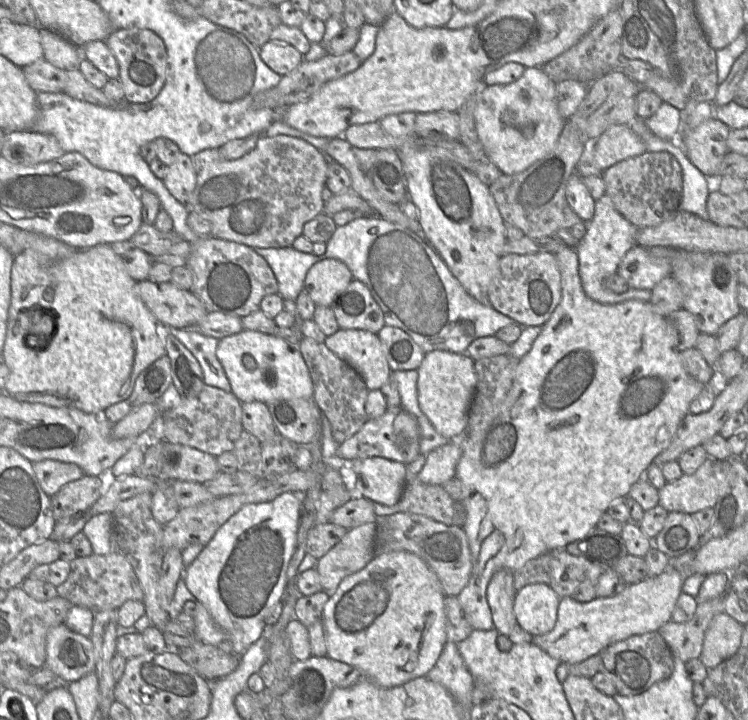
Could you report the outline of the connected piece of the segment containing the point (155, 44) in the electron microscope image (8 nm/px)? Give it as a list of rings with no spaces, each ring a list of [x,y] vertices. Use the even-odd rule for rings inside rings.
[[[124,28],[114,29],[105,42],[117,60],[124,101],[127,104],[148,103],[158,96],[166,81],[168,65],[163,39],[149,29]]]

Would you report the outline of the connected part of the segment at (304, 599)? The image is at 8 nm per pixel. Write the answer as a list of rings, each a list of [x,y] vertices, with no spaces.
[[[320,591],[311,596],[301,596],[295,608],[295,617],[307,628],[312,655],[327,656],[327,642],[324,628],[324,607],[330,595]]]

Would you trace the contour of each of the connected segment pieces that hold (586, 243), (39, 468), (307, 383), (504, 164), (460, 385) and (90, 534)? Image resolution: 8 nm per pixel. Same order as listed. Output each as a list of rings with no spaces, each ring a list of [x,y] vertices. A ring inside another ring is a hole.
[[[606,194],[595,201],[594,216],[586,225],[587,232],[579,241],[576,253],[579,263],[579,277],[587,297],[607,305],[631,299],[650,302],[651,290],[630,288],[624,293],[617,294],[606,289],[602,284],[602,280],[605,277],[616,273],[625,254],[637,245],[636,236],[638,228],[632,225],[615,209],[611,198]]]
[[[46,459],[33,463],[35,475],[41,488],[48,496],[53,496],[68,482],[82,478],[84,471],[74,463]]]
[[[243,330],[221,339],[216,355],[230,382],[232,393],[241,403],[313,397],[312,379],[299,345],[290,344],[274,335]]]
[[[526,67],[521,77],[513,83],[483,85],[479,90],[474,111],[476,131],[488,157],[502,174],[520,173],[555,148],[566,123],[558,110],[556,86],[541,67]]]
[[[433,350],[425,354],[417,372],[417,399],[421,411],[440,435],[458,440],[464,435],[476,390],[474,360],[465,353]]]
[[[104,512],[92,517],[82,532],[89,539],[93,554],[107,555],[113,551],[114,519],[112,513]]]

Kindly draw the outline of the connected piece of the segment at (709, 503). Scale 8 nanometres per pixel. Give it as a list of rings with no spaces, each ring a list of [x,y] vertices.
[[[708,457],[695,473],[683,474],[679,479],[659,490],[659,505],[668,512],[693,514],[713,508],[730,482],[731,461]]]

